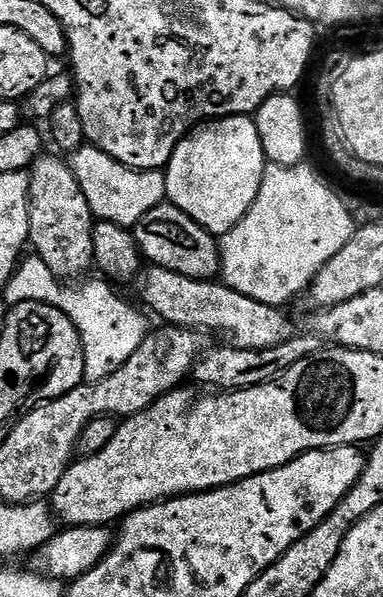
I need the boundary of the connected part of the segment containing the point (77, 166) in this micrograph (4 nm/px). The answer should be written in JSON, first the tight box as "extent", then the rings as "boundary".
{"extent":[69,143,167,227],"boundary":[[[90,143],[70,154],[69,164],[83,188],[92,214],[99,221],[133,227],[145,215],[149,215],[149,211],[164,204],[167,196],[167,179],[160,170],[131,169]]]}

